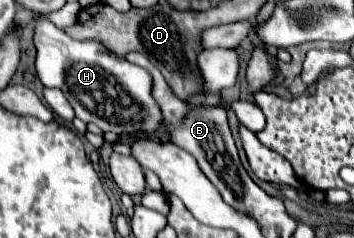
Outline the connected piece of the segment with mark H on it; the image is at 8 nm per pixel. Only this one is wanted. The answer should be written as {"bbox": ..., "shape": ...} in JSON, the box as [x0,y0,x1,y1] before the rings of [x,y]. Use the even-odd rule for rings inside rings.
{"bbox":[34,18,164,134],"shape":[[[48,18],[34,20],[34,26],[34,44],[38,48],[36,76],[46,88],[60,88],[80,120],[114,134],[158,134],[164,130],[160,106],[152,96],[152,76],[148,70],[120,56],[112,56],[112,52],[104,52],[104,46],[96,44],[96,40],[80,42],[70,38]]]}

